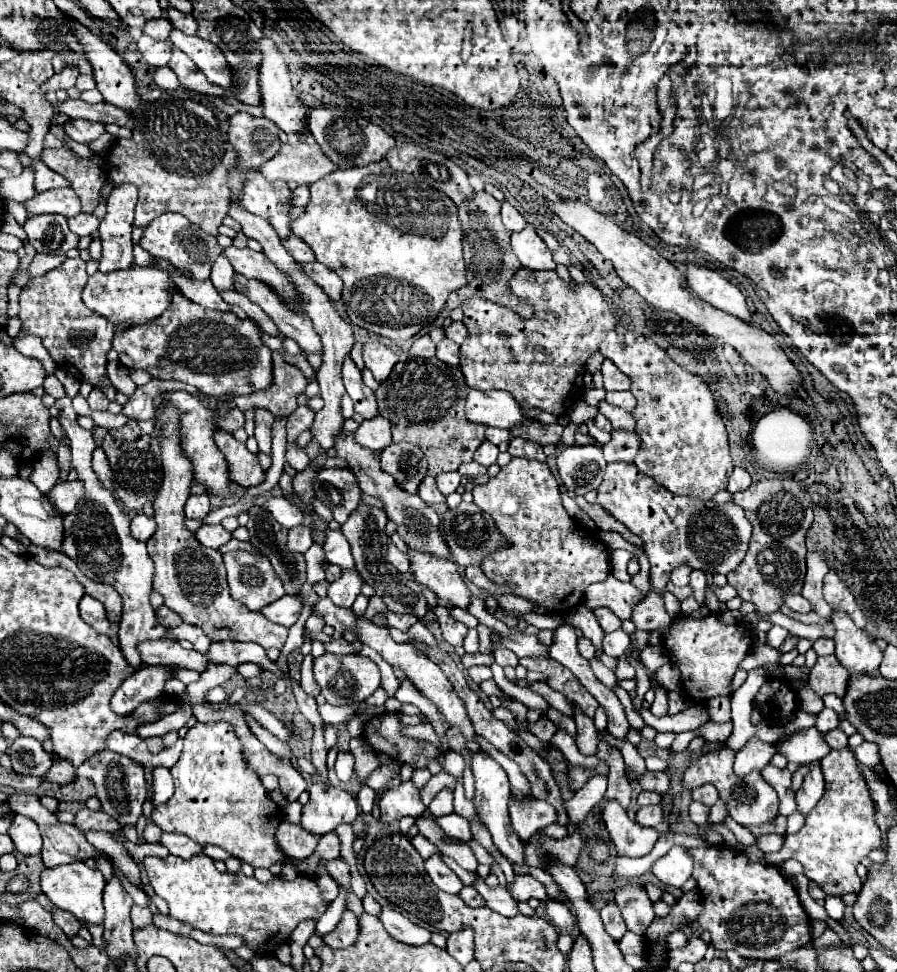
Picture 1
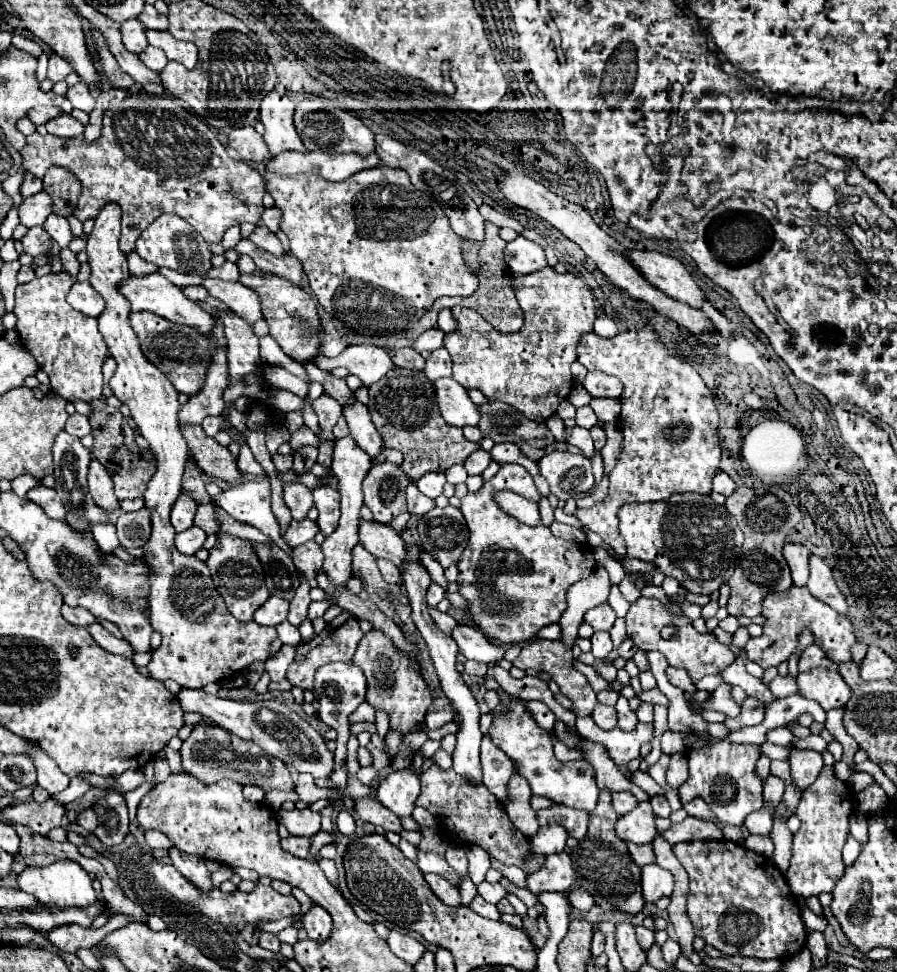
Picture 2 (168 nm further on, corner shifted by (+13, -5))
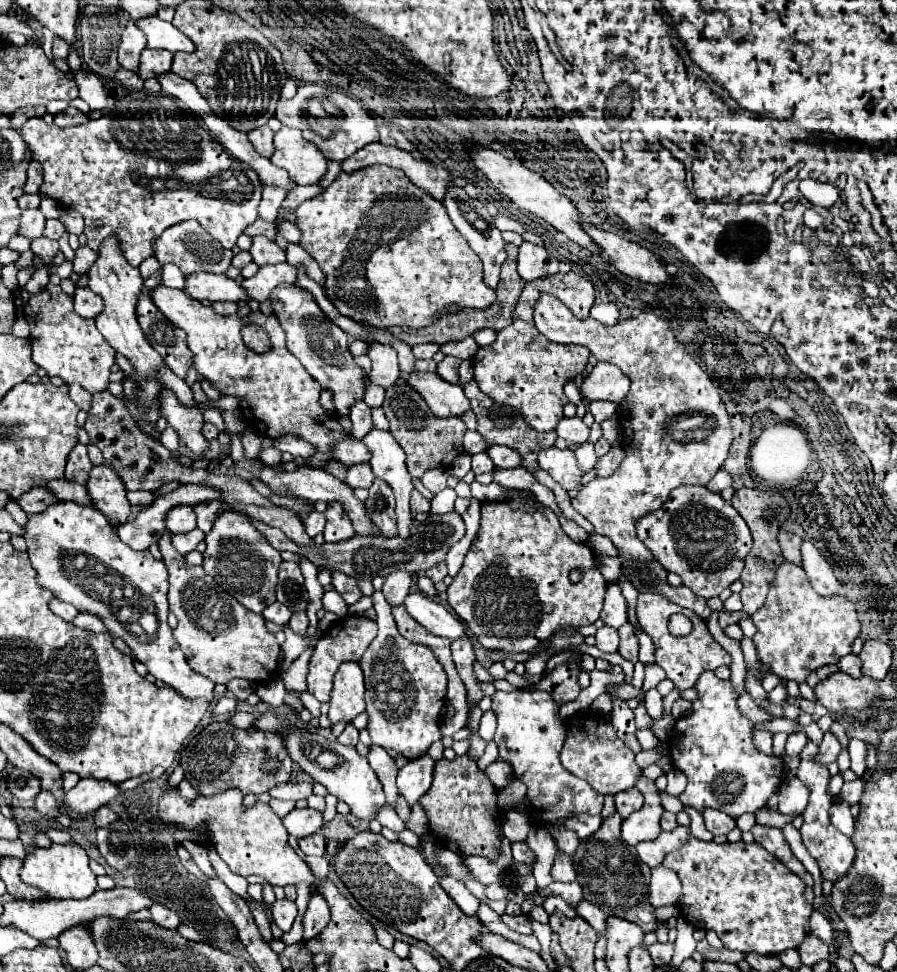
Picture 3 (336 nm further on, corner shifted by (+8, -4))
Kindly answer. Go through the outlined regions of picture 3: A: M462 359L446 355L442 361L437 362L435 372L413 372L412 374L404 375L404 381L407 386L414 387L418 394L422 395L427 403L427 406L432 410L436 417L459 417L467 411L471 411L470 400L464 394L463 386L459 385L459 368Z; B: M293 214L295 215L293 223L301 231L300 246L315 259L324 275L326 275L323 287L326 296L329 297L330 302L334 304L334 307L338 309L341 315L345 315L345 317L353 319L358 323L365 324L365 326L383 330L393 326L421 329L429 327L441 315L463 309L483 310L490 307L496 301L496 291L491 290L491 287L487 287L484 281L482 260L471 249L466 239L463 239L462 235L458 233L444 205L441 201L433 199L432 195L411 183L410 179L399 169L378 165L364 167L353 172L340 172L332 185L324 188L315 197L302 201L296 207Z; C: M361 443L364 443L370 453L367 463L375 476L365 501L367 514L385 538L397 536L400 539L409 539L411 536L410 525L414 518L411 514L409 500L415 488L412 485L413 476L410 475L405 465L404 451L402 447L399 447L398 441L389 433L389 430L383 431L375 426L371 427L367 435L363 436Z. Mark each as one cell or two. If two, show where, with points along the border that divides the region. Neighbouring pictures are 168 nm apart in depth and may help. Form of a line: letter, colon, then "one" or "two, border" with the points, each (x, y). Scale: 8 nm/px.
A: two, border (434, 372), (437, 372), (448, 382), (458, 384)
B: one
C: two, border (375, 478), (384, 479), (393, 491), (397, 535)

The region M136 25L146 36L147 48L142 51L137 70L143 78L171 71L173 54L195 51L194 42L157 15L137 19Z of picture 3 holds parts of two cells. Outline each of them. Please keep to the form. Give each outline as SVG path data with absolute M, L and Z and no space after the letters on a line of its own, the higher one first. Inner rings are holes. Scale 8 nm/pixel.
M157 15L137 19L136 25L146 36L147 48L163 49L171 51L172 54L195 51L194 42L191 39L176 29L172 22L166 22Z
M146 48L142 51L137 70L143 78L171 71L173 54L163 49Z

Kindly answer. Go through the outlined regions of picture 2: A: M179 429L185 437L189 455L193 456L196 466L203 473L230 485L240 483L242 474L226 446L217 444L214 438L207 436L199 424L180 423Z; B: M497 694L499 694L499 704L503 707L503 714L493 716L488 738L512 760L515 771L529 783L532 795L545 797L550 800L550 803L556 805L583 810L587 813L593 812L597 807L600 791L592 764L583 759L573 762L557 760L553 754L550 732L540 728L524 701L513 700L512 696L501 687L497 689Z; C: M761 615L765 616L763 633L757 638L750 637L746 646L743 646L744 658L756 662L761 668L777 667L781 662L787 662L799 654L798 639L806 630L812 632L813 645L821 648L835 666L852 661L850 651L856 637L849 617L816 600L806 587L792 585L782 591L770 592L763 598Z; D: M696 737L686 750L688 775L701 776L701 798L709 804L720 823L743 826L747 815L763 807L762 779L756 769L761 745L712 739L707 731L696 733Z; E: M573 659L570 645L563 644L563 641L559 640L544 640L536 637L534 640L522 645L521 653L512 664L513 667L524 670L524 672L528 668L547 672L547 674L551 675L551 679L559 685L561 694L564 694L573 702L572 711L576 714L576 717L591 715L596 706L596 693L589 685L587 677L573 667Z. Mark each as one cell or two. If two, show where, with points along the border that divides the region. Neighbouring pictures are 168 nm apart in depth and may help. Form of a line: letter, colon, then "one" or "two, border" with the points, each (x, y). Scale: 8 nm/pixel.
A: one
B: one
C: one
D: one
E: one

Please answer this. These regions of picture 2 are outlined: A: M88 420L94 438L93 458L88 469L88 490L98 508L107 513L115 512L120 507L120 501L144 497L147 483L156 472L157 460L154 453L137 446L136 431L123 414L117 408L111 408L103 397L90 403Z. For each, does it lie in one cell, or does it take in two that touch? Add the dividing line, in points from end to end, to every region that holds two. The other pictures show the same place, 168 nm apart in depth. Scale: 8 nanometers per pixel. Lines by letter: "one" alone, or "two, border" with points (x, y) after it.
A: two, border (93, 458), (97, 459), (109, 473), (113, 484), (113, 492), (120, 500)

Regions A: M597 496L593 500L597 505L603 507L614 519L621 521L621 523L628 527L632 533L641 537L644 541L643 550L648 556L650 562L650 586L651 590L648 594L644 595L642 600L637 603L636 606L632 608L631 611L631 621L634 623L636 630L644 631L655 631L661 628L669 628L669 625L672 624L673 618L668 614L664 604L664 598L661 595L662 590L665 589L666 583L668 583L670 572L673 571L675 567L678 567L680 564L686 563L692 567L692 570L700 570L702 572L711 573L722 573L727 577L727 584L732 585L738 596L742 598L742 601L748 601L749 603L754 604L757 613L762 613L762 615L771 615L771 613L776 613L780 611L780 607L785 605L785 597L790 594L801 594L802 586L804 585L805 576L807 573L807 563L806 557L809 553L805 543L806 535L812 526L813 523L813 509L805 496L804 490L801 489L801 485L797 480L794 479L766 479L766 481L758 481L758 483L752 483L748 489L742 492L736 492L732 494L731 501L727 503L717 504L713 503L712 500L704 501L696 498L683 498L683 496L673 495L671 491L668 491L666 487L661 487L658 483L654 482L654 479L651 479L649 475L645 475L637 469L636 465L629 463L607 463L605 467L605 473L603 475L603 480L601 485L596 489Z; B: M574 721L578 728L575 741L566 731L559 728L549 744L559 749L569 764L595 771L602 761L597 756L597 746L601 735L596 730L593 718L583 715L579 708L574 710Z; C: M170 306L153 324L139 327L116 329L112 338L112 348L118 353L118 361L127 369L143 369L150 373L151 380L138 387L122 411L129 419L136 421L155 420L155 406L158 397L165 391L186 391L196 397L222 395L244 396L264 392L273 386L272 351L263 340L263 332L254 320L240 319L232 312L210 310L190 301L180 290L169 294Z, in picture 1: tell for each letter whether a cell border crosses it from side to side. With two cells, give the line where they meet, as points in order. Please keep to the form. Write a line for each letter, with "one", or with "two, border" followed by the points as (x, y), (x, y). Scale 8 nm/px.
A: two, border (730, 501), (742, 509), (752, 531), (745, 554), (725, 575)
B: two, border (575, 741), (575, 745), (583, 754), (596, 755)
C: two, border (151, 377), (160, 379), (174, 378), (191, 384), (203, 394)

